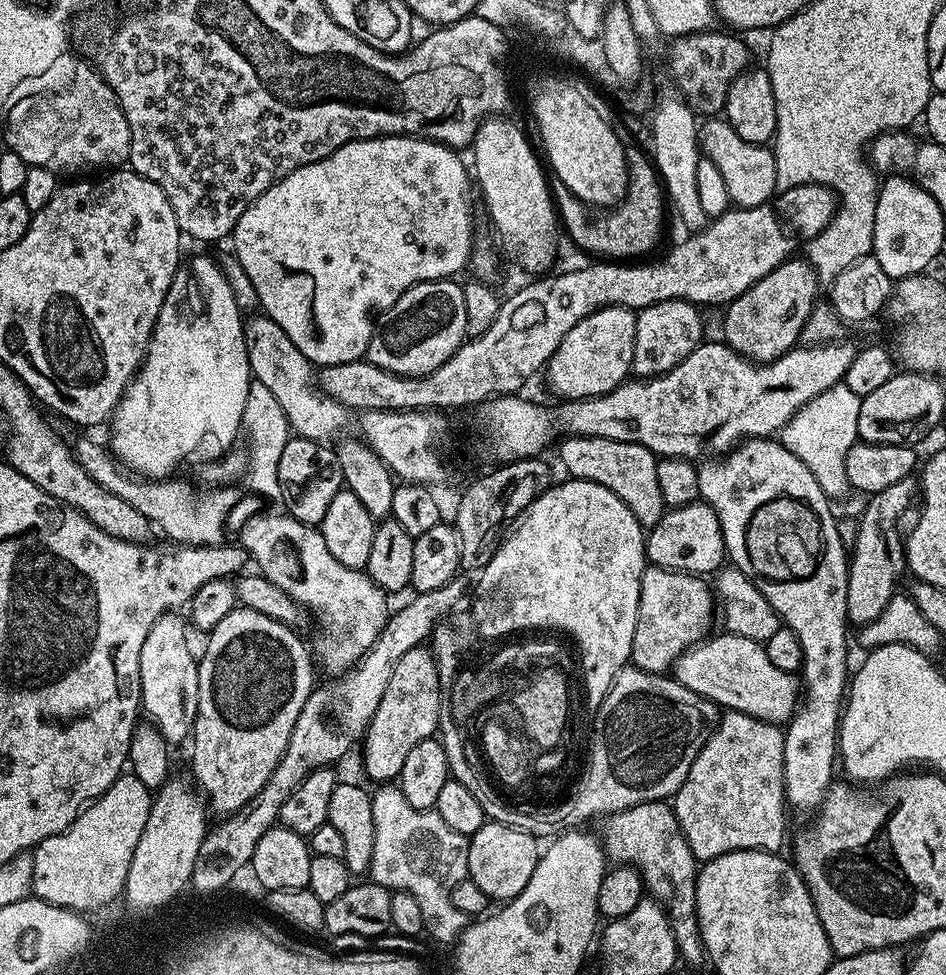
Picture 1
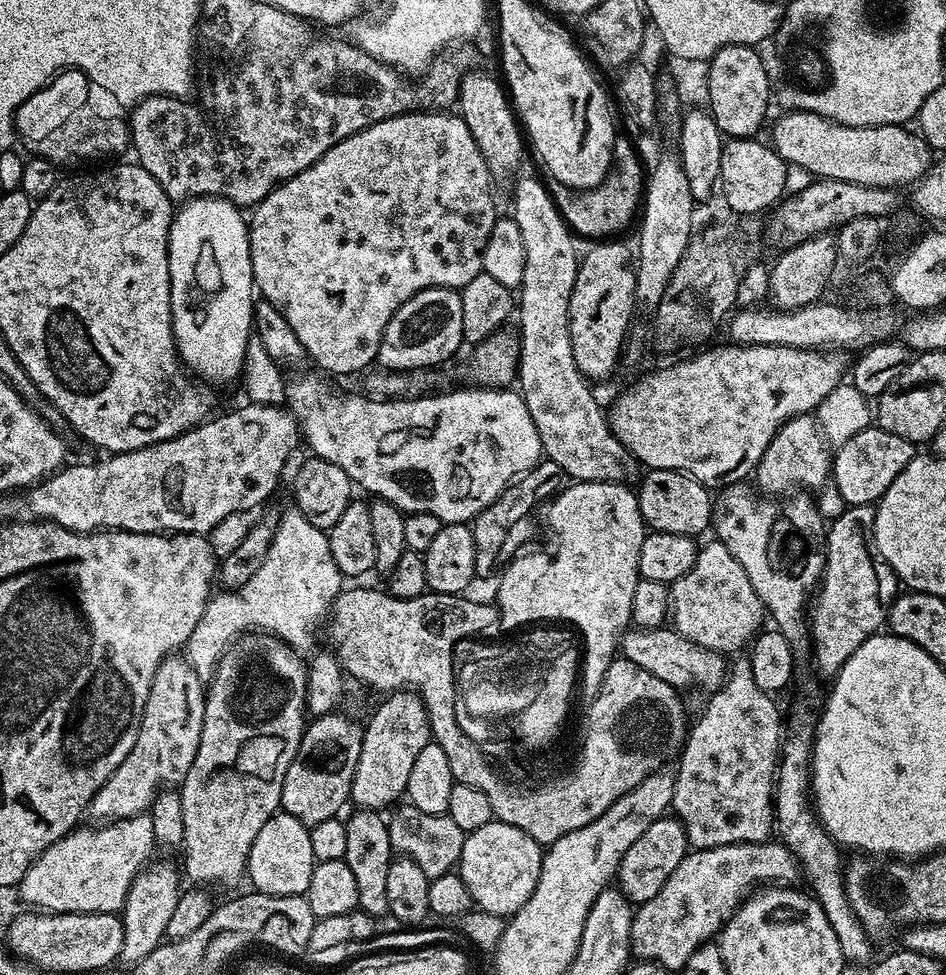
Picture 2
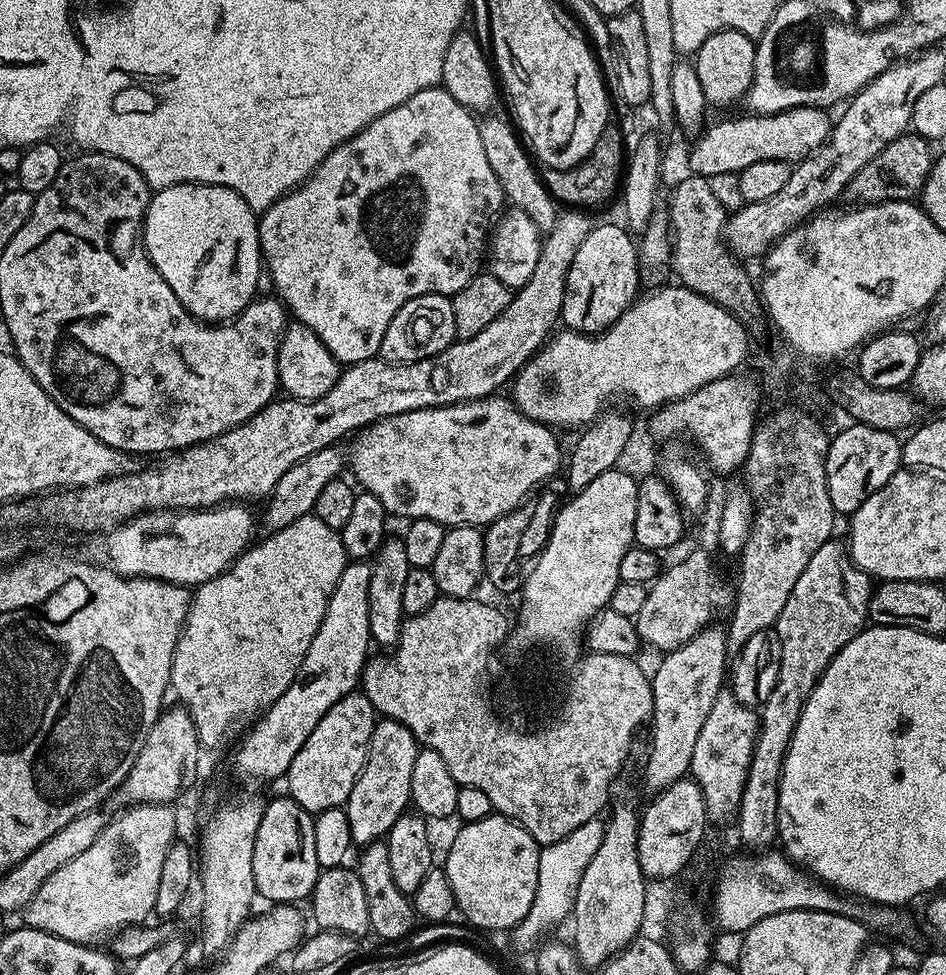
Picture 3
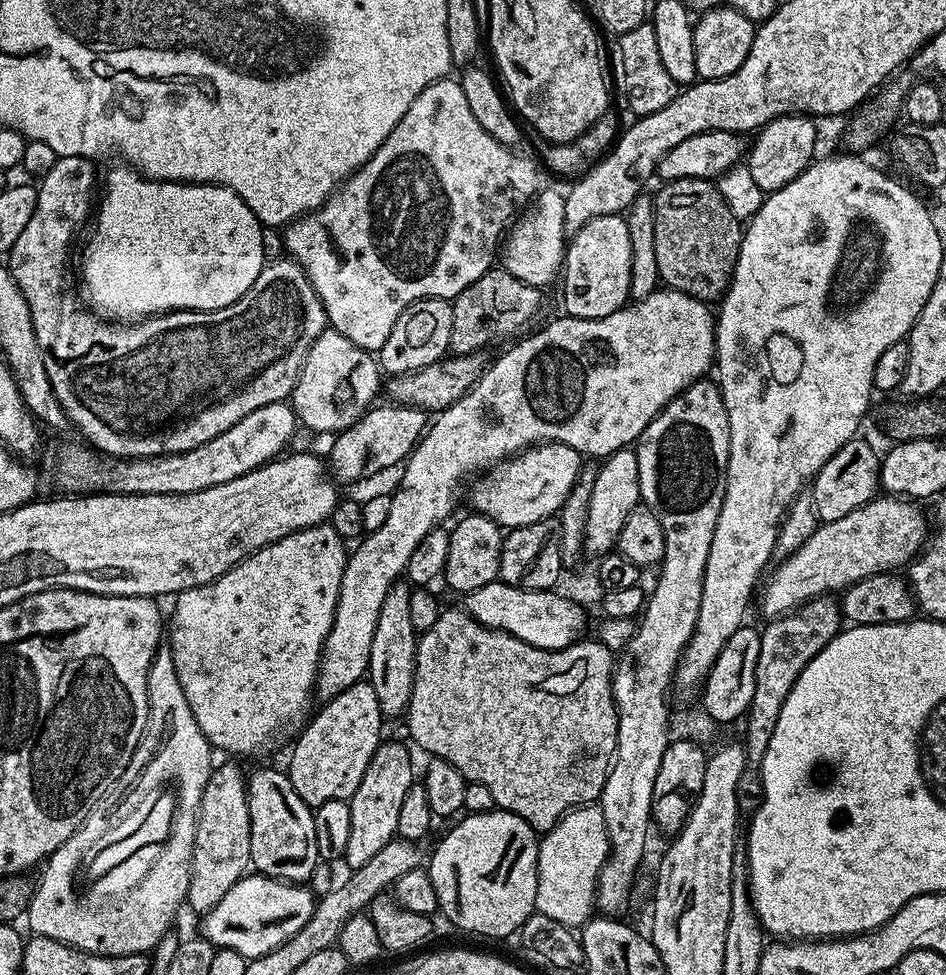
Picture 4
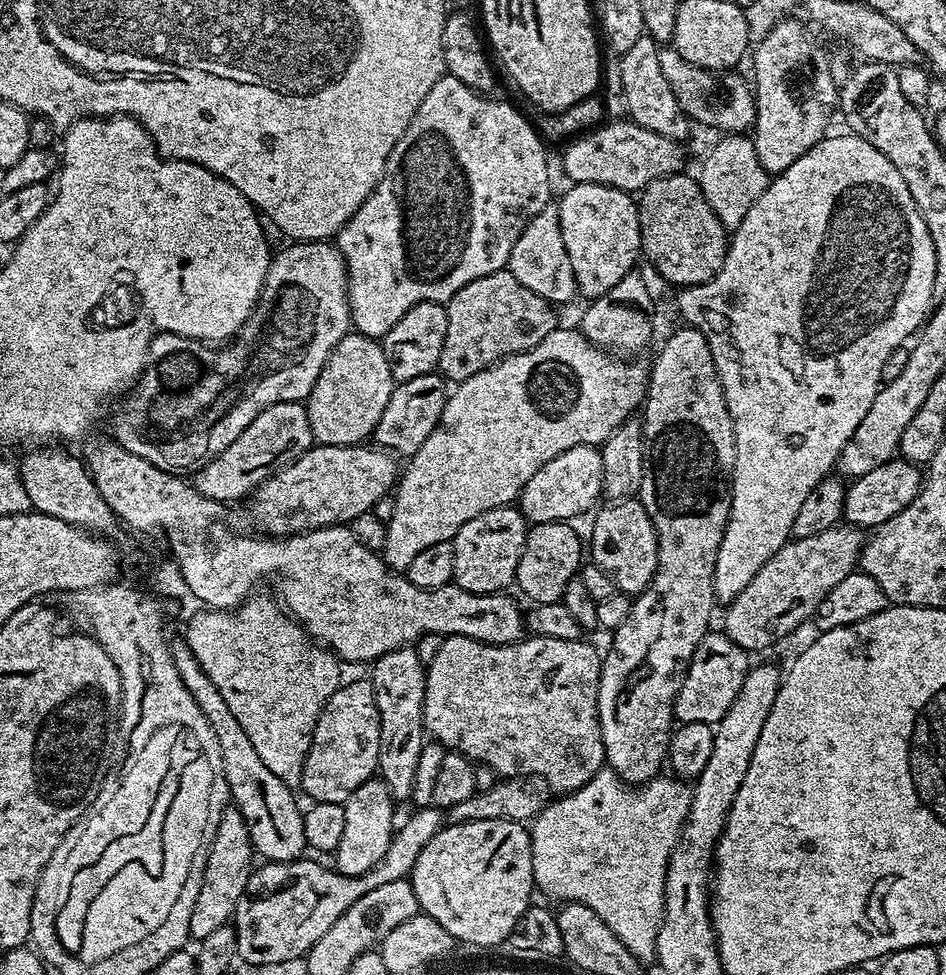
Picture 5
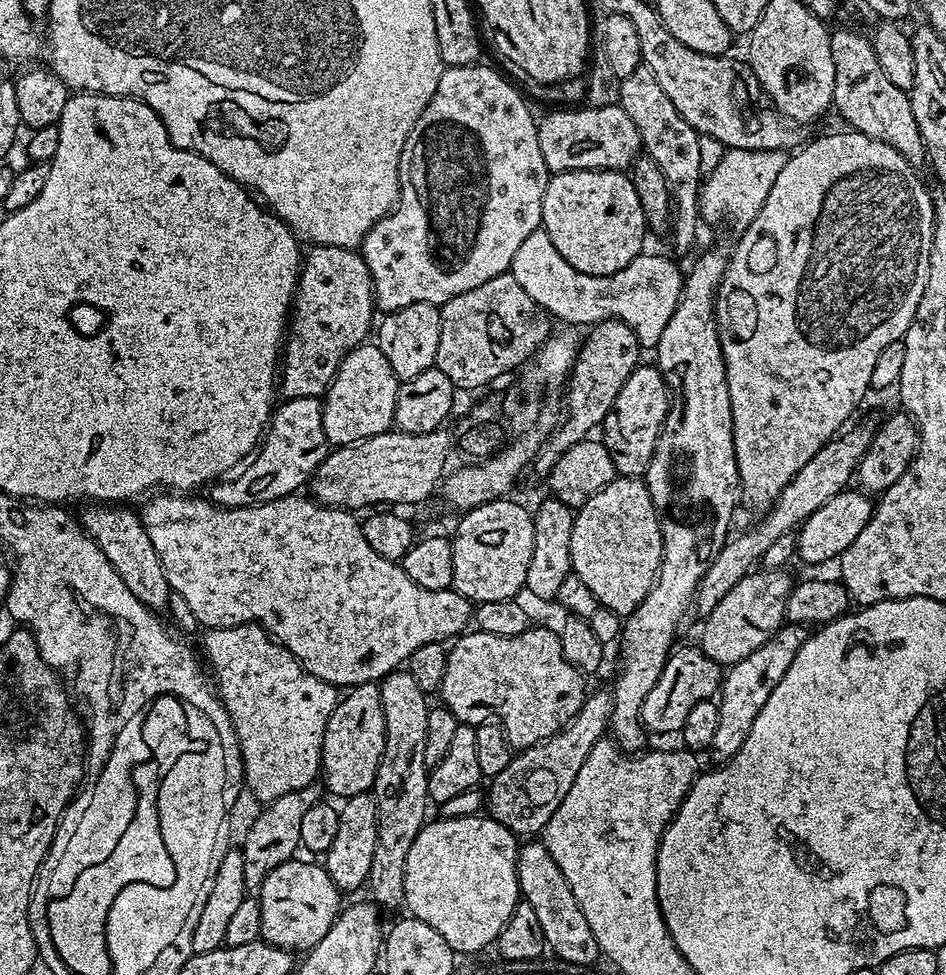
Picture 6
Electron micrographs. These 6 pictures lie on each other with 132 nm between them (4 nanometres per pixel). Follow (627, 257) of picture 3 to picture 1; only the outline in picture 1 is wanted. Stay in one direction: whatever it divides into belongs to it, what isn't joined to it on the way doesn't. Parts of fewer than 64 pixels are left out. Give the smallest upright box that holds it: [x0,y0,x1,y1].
[546,308,636,401]

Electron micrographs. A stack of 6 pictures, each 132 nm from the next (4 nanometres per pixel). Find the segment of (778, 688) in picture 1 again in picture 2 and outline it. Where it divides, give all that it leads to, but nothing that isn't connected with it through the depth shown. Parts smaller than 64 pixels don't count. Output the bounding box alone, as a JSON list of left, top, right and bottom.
[618,626,726,690]

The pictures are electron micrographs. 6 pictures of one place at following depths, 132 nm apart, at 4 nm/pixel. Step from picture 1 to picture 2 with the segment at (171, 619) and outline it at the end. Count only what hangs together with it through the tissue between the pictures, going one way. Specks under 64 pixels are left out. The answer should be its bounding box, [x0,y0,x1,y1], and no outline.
[86,655,205,825]

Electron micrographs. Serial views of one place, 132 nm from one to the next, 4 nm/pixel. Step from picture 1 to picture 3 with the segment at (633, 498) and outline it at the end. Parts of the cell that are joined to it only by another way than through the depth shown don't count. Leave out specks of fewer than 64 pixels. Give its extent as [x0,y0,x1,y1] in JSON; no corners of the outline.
[479,115,558,229]

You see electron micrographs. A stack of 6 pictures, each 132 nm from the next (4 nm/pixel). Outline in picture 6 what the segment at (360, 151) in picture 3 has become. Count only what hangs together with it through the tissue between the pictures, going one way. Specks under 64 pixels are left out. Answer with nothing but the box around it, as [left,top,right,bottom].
[362,62,550,313]

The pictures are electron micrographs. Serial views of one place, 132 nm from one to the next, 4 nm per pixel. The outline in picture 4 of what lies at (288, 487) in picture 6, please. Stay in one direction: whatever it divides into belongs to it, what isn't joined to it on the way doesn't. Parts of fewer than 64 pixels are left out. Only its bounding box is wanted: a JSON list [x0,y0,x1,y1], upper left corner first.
[56,400,298,494]

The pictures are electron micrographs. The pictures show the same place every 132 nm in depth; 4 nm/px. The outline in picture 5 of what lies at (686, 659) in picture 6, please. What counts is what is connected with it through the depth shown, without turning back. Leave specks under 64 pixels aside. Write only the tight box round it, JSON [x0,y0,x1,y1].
[674,630,750,725]

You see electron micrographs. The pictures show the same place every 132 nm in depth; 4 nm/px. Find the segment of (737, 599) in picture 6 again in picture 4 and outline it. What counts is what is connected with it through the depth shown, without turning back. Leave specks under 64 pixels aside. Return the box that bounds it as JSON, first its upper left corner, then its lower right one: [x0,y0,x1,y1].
[760,494,930,618]

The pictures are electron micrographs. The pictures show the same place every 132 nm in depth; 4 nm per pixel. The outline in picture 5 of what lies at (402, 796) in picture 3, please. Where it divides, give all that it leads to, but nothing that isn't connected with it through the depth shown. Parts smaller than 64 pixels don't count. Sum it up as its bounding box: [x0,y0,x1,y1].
[334,778,397,876]

